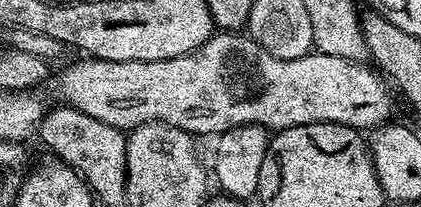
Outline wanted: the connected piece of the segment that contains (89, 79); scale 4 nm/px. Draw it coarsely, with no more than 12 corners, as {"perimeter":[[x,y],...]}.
{"perimeter":[[243,33],[165,61],[90,57],[60,100],[105,125],[374,129],[359,61],[278,59]]}

